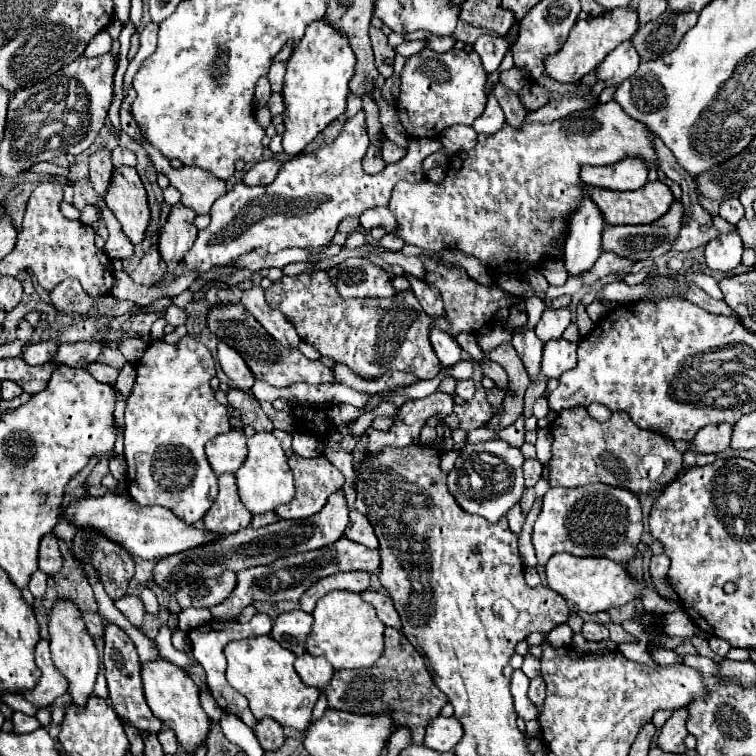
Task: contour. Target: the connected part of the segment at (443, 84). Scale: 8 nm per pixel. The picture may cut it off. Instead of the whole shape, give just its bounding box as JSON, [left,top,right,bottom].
[396,49,486,139]

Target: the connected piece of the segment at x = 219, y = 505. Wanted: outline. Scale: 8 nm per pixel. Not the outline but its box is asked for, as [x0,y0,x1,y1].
[204,473,252,535]

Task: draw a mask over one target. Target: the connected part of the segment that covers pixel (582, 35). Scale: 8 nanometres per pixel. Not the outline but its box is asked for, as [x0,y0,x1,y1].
[546,5,638,83]

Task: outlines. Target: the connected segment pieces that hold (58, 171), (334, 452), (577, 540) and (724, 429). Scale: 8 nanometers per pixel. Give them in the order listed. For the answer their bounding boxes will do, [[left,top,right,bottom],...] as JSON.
[[30,162,69,177],[324,443,356,510],[532,483,642,565],[674,423,732,453]]

